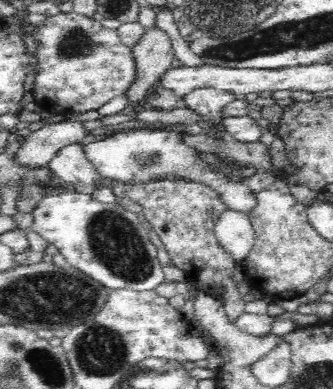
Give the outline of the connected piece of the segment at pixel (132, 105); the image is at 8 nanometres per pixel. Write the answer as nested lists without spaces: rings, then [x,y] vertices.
[[[157,26],[145,29],[132,48],[138,75],[134,85],[126,91],[129,101],[127,111],[142,108],[148,91],[153,90],[175,59],[168,34]]]

